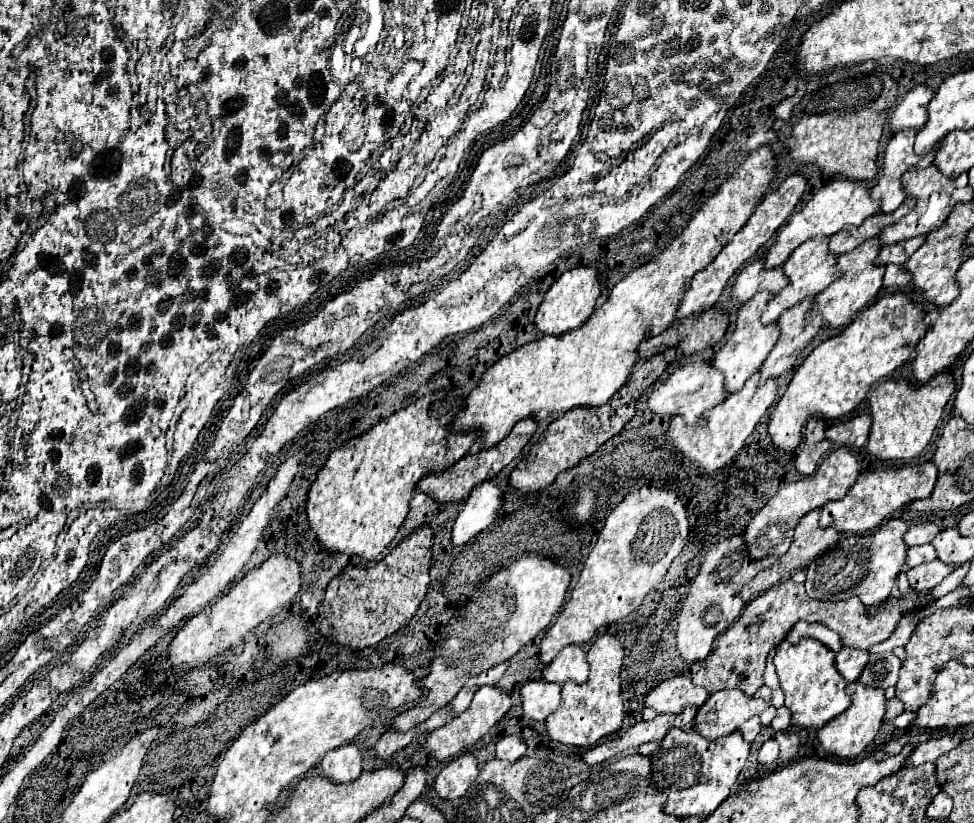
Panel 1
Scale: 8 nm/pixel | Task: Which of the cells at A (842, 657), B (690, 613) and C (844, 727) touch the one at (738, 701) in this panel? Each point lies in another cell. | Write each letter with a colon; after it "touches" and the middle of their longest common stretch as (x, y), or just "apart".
A: apart
B: apart
C: apart

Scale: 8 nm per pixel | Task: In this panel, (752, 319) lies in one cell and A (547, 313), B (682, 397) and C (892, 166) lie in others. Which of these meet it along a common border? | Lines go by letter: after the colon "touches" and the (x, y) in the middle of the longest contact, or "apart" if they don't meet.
A: apart
B: touches (723, 375)
C: apart

